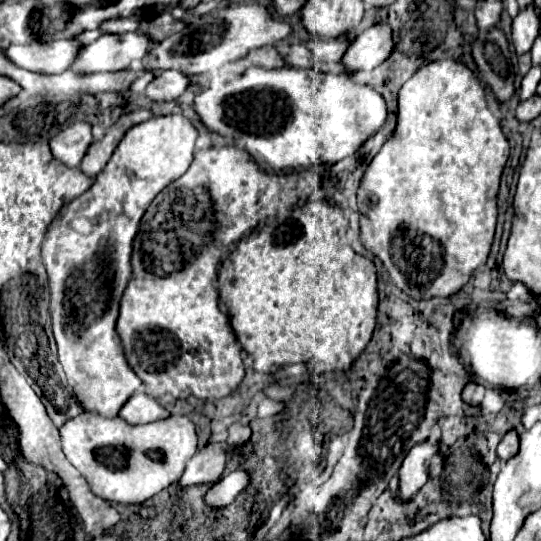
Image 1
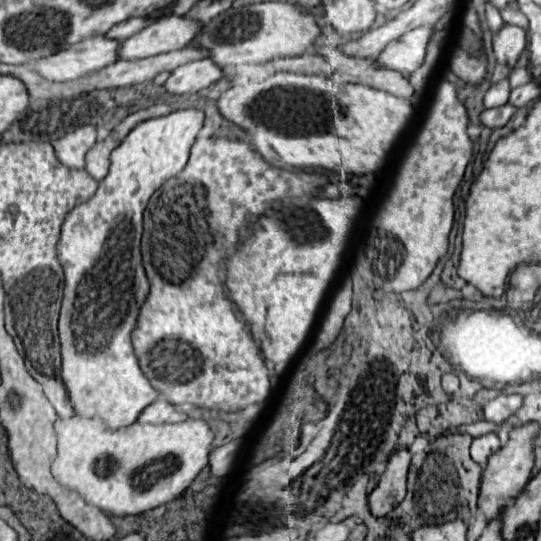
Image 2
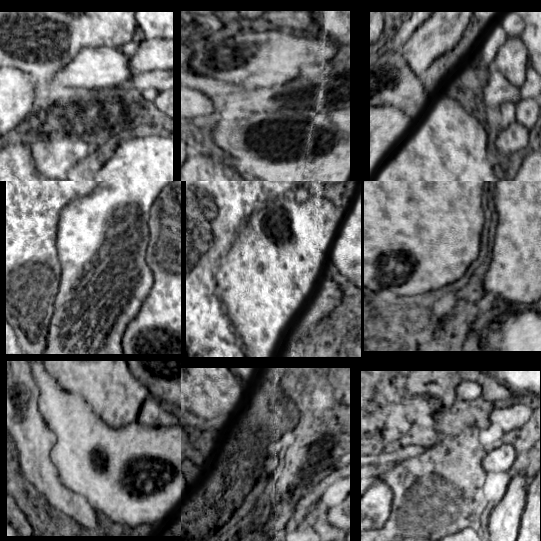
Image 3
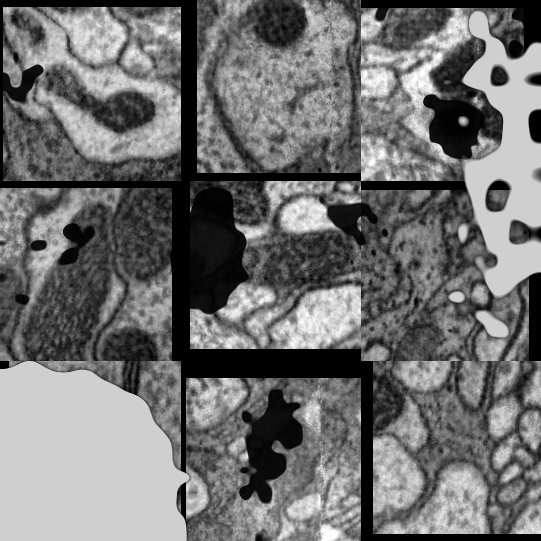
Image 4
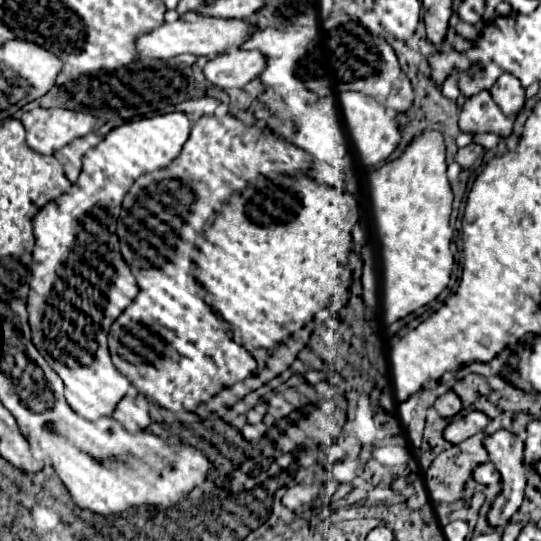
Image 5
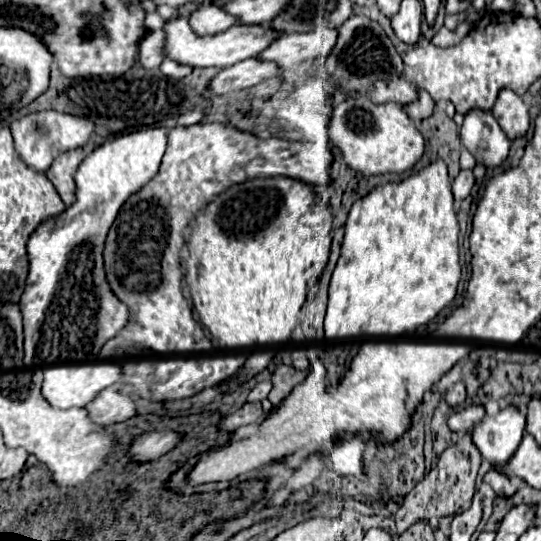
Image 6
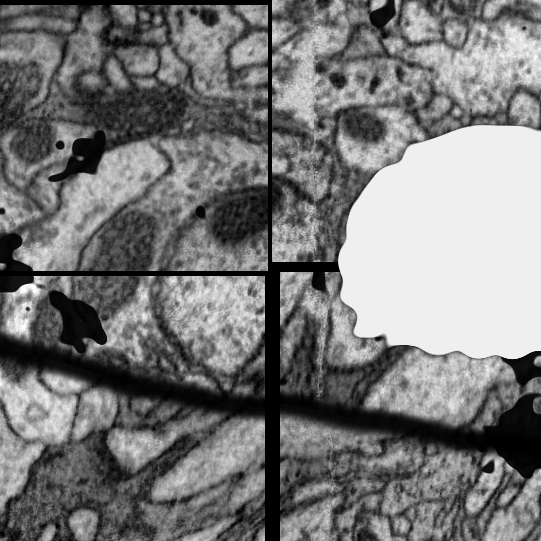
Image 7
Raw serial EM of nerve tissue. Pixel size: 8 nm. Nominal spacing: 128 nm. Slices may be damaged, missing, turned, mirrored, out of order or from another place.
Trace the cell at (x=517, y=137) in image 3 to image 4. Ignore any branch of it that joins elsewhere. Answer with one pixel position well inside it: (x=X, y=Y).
(x=513, y=492)

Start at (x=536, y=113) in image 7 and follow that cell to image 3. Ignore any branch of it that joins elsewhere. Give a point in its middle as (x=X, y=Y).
(x=512, y=60)

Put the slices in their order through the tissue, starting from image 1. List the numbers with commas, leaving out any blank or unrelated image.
1, 2, 3, 4, 5, 6, 7

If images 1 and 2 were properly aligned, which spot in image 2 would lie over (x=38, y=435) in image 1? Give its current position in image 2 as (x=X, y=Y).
(x=49, y=446)

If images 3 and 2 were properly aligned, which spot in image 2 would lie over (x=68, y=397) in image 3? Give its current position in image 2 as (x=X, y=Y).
(x=64, y=405)

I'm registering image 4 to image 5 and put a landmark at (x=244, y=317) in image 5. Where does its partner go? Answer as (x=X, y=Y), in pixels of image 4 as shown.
(x=248, y=131)

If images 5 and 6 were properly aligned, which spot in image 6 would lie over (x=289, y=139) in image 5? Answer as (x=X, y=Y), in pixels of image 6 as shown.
(x=275, y=146)

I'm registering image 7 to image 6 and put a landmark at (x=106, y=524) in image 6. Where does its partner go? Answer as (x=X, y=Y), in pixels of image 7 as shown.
(x=114, y=528)

